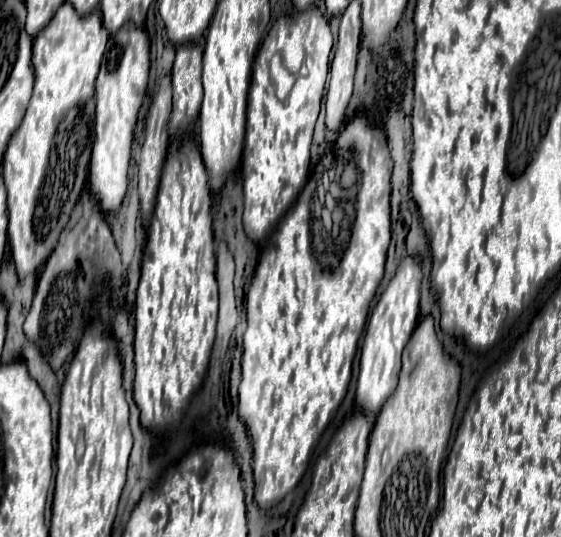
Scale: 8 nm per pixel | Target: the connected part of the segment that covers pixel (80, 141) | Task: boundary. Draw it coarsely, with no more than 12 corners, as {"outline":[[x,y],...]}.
{"outline":[[65,1],[3,159],[19,279],[87,183],[109,31]]}

